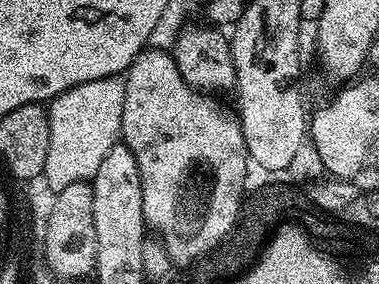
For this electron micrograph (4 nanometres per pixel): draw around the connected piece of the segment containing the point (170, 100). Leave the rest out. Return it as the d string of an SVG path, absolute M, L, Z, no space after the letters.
M153 48L141 50L126 69L124 81L126 91L120 138L131 150L139 168L146 216L166 235L167 246L177 262L188 262L223 237L226 227L234 222L238 191L243 187L248 159L242 126L231 111L229 114L221 110L211 95L193 90L184 76L180 76L167 51L165 54Z

